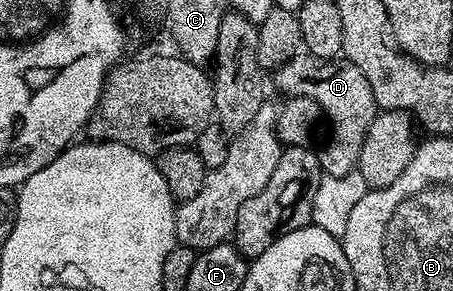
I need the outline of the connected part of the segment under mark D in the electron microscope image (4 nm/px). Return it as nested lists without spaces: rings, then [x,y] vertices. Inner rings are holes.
[[[299,53],[288,63],[275,69],[274,76],[276,76],[277,89],[285,91],[285,96],[301,95],[318,101],[323,118],[326,120],[326,127],[332,130],[324,143],[324,148],[319,148],[318,151],[321,172],[330,177],[346,177],[346,173],[357,170],[356,162],[362,153],[362,141],[366,141],[366,129],[370,129],[374,117],[378,114],[374,93],[370,93],[370,84],[367,83],[366,77],[362,77],[362,69],[339,58],[319,59],[307,53]]]

